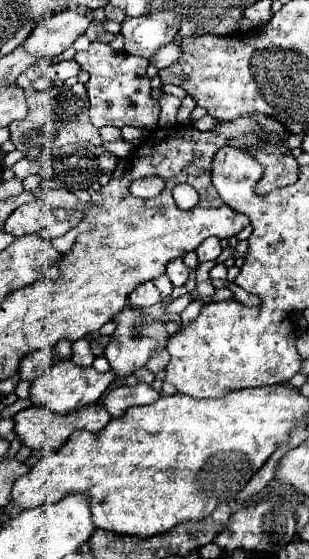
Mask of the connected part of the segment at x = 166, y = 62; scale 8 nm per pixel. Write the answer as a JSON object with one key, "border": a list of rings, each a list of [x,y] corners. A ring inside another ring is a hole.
{"border":[[[170,43],[170,45],[158,49],[148,61],[150,61],[156,69],[164,69],[164,67],[170,67],[172,63],[176,63],[176,61],[180,59],[180,55],[182,55],[180,49],[178,49],[174,43]]]}

